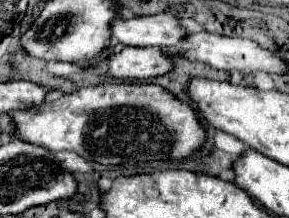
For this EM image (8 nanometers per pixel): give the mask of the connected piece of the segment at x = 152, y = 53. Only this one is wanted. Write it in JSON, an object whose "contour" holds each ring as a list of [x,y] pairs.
{"contour":[[[123,47],[119,55],[105,59],[107,75],[113,79],[153,79],[173,69],[169,55],[159,47]]]}

